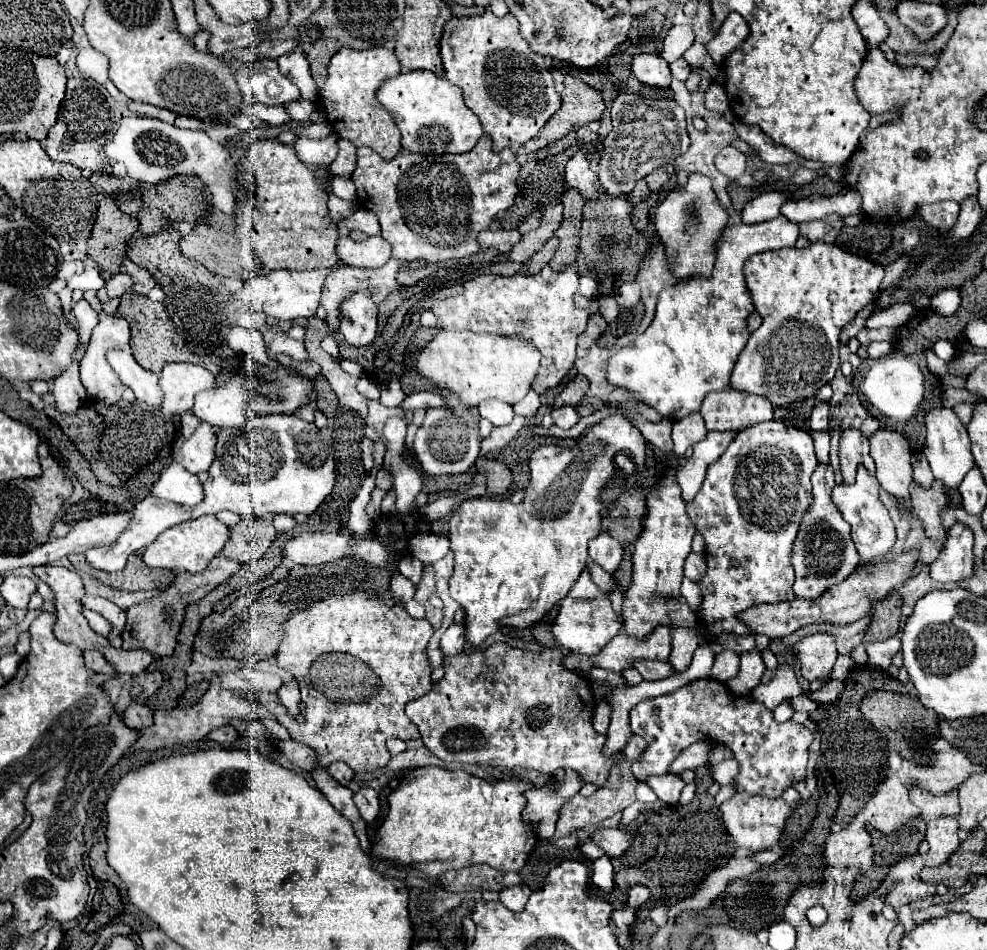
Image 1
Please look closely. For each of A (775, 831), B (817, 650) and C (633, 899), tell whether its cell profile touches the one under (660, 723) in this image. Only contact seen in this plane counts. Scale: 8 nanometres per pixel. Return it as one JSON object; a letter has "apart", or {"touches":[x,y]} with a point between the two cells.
{"A":{"touches":[758,794]},"B":"apart","C":"apart"}

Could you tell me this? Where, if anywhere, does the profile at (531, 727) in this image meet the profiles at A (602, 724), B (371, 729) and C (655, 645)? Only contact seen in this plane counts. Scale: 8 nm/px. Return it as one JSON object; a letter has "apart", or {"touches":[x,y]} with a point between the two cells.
{"A":{"touches":[592,719]},"B":{"touches":[408,716]},"C":{"touches":[573,669]}}

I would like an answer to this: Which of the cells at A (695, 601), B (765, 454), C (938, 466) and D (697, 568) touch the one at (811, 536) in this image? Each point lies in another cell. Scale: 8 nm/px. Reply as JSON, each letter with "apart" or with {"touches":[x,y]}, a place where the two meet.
{"A":"apart","B":{"touches":[799,529]},"C":"apart","D":"apart"}

